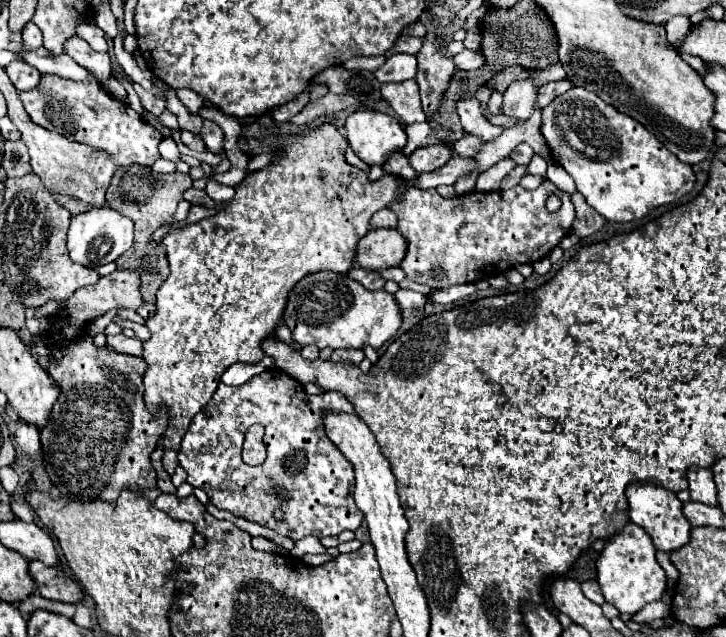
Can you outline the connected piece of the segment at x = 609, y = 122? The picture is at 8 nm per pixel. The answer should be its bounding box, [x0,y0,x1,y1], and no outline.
[541,86,695,222]

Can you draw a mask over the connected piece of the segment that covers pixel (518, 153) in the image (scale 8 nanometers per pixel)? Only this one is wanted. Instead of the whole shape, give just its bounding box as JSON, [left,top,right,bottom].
[511,144,533,164]

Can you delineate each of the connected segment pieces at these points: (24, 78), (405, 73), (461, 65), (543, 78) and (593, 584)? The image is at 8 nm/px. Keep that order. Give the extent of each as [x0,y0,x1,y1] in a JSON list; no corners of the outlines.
[[9,60,39,90],[373,54,417,82],[455,50,485,70],[535,64,567,84],[581,580,605,604]]

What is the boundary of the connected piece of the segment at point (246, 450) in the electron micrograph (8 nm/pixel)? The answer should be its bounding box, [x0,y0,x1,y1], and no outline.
[242,424,266,466]

